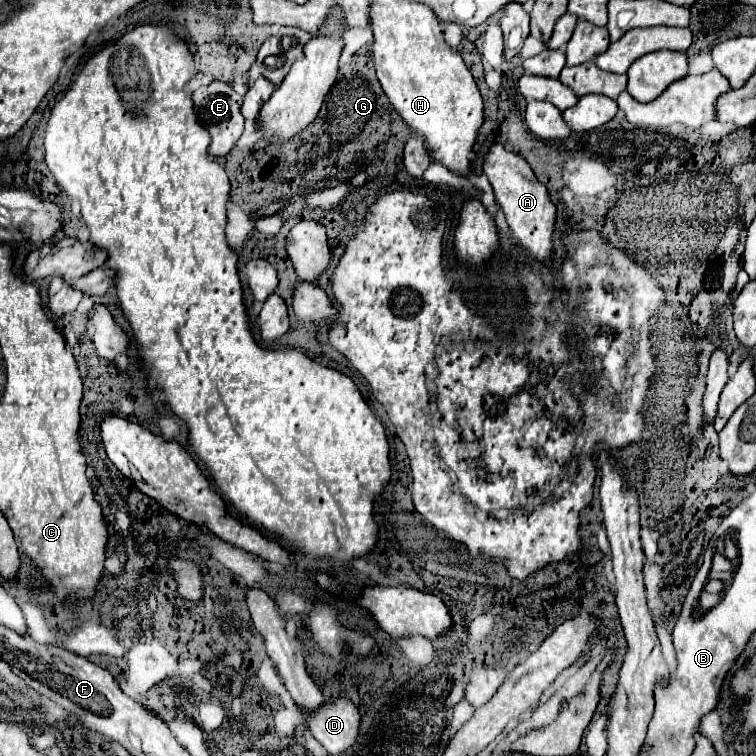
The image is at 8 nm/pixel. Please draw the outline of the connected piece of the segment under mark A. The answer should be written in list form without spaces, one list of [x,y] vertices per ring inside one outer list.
[[[502,143],[490,145],[482,163],[482,171],[494,189],[496,203],[500,205],[512,233],[536,261],[546,263],[552,255],[552,233],[556,221],[556,207],[550,201],[546,187],[536,179],[530,165],[518,153],[504,147]]]

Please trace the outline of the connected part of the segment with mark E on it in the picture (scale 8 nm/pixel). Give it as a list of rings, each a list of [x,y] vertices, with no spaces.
[[[214,81],[208,87],[200,87],[192,93],[194,99],[194,107],[198,113],[198,121],[210,131],[212,135],[212,143],[210,143],[210,155],[220,157],[230,153],[230,149],[234,147],[234,143],[238,141],[238,137],[244,131],[244,117],[240,115],[240,105],[242,105],[242,95],[238,95],[228,83],[224,81]]]

